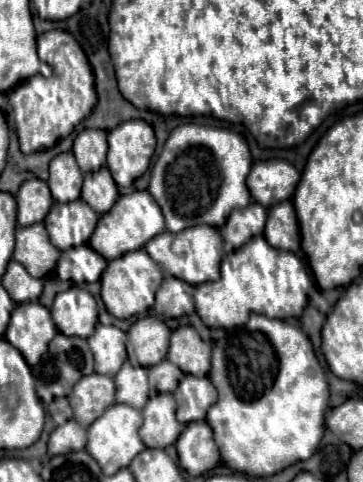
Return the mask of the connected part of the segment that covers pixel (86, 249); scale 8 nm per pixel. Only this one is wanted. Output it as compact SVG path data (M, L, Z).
M90 245L70 247L62 253L62 259L58 261L58 275L62 281L74 281L74 283L94 283L100 279L102 271L106 269L106 259L98 255Z

